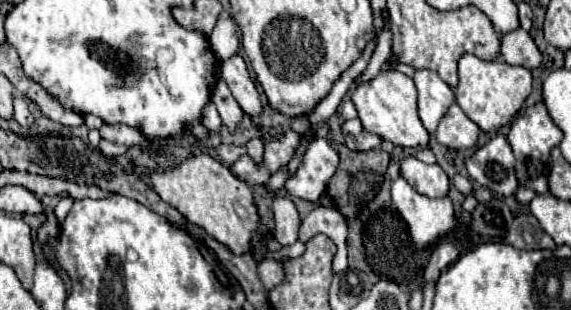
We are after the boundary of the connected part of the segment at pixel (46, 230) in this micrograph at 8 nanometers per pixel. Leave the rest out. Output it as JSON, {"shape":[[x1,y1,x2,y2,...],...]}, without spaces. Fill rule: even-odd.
{"shape":[[47,211,47,219,45,219,45,223,41,223,41,227,37,229,37,239,41,241,41,243,45,243,45,241,49,241,49,237,53,237,53,233,57,233,57,219,55,219,55,213,53,211]]}

